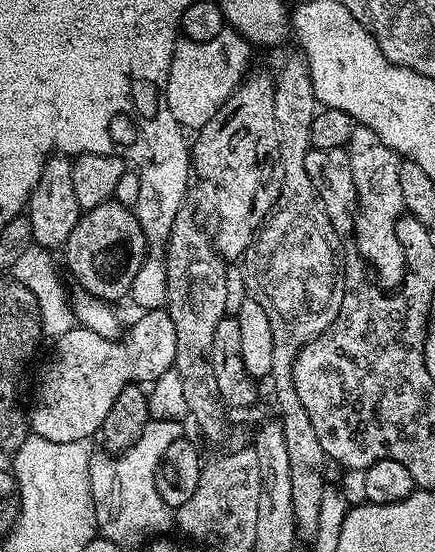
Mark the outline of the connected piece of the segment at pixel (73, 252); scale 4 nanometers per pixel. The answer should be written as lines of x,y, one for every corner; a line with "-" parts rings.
112,200
80,213
73,232
69,232
65,253
67,266
78,285
101,302
115,304
118,298
130,295
133,276
137,276
149,247
134,209

